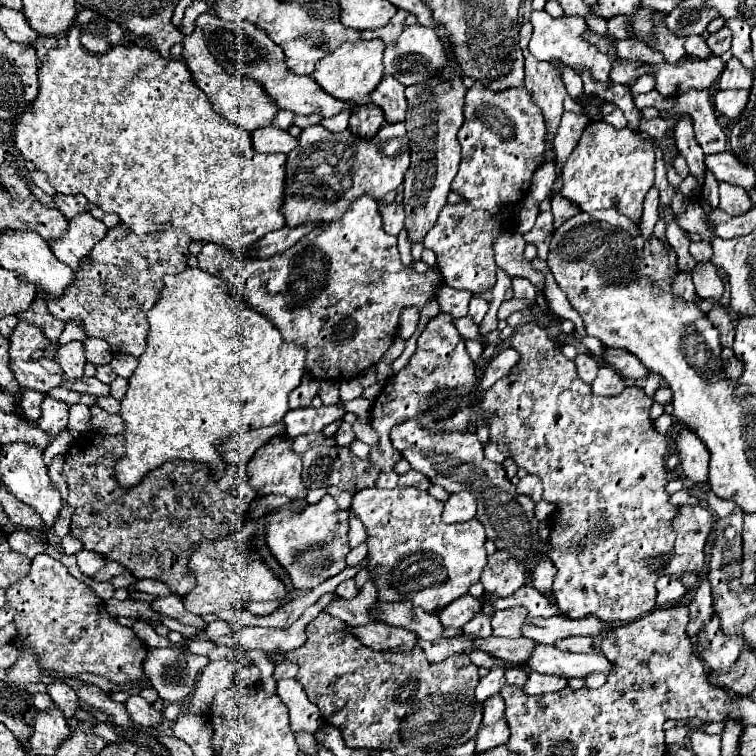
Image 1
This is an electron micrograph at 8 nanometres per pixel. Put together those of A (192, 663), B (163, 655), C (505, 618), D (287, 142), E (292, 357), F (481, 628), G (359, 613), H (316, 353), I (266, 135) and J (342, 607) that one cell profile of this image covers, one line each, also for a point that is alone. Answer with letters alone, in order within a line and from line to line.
A B
C
D I
E
F
G J
H

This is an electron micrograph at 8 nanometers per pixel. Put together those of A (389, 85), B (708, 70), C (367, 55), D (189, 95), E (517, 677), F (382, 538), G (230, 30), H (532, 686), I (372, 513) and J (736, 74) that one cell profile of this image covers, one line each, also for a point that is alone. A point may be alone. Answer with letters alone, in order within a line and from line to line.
A
B
C
D
E
F I
G
H
J

